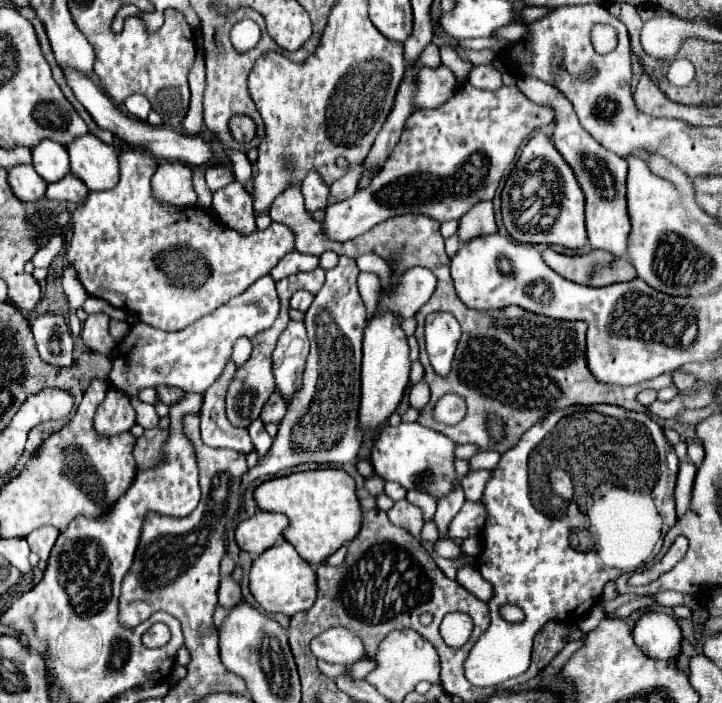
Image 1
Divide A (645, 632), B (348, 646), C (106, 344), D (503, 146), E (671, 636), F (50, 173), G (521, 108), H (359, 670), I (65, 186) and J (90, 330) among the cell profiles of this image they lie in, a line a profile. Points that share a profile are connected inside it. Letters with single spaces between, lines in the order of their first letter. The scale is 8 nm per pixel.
A E
B
C J
D G
F
H
I

